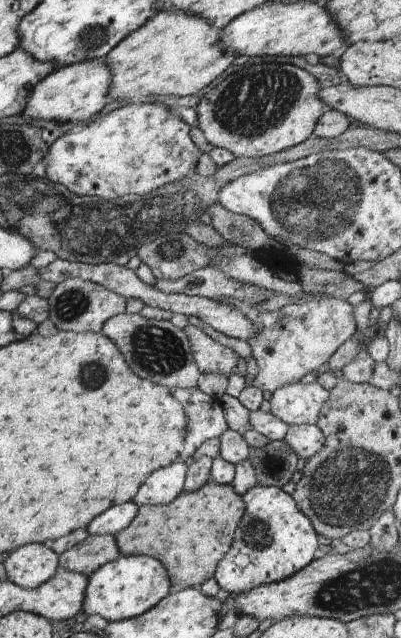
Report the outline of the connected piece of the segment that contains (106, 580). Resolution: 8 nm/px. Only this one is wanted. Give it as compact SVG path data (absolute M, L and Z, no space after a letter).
M120 555L88 575L81 610L86 616L99 615L106 622L137 617L169 595L170 587L173 585L170 580L164 565L155 558L144 555Z

